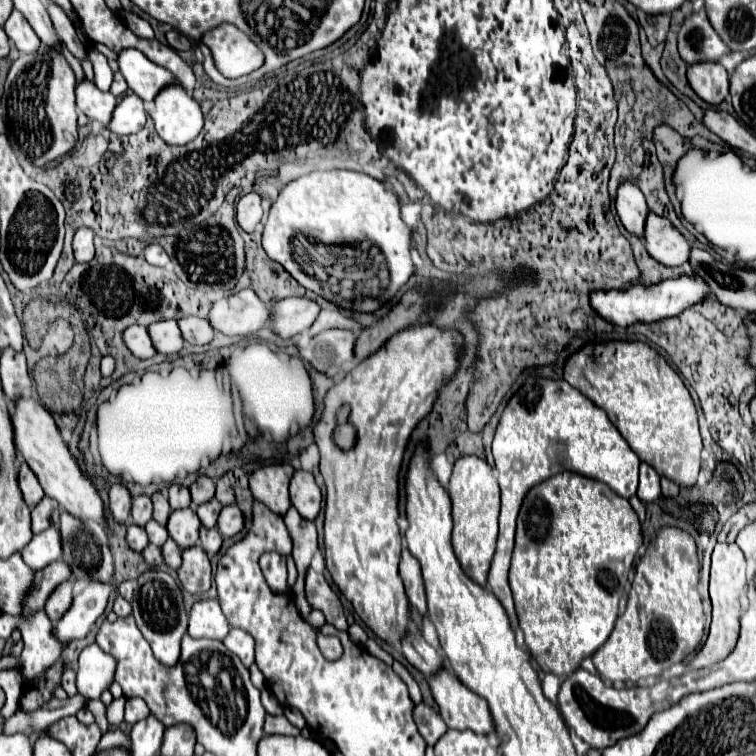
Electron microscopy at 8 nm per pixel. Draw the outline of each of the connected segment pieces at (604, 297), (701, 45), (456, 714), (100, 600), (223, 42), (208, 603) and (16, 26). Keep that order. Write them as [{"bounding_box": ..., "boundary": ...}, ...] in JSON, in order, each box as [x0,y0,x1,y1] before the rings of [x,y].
[{"bounding_box":[590,274,710,326],"boundary":[[[696,274],[690,276],[680,276],[676,280],[668,278],[656,286],[642,286],[642,284],[634,284],[628,290],[608,290],[608,292],[592,292],[590,294],[590,302],[592,308],[608,322],[618,324],[618,326],[630,326],[634,322],[654,322],[654,320],[662,320],[666,316],[676,316],[682,310],[698,304],[704,300],[704,296],[710,290],[706,288],[704,280],[698,280]]]},{"bounding_box":[678,10,730,64],"boundary":[[[704,10],[688,16],[678,32],[678,52],[686,64],[718,62],[730,48],[722,44]]]},{"bounding_box":[430,668,494,734],"boundary":[[[450,668],[430,678],[434,700],[440,708],[440,716],[452,730],[472,730],[476,734],[494,732],[494,720],[488,710],[488,702],[478,698],[472,690],[452,674]]]},{"bounding_box":[54,582,112,644],"boundary":[[[90,582],[82,592],[74,596],[62,620],[54,624],[54,636],[58,636],[62,644],[78,638],[86,638],[96,618],[104,612],[110,592],[112,592],[112,584]]]},{"bounding_box":[206,24,264,78],"boundary":[[[220,24],[218,28],[212,28],[208,34],[206,34],[206,46],[214,53],[215,65],[221,74],[224,74],[226,78],[240,78],[240,76],[246,76],[254,70],[258,70],[262,64],[264,64],[264,56],[262,56],[262,50],[252,42],[248,42],[248,36],[234,28],[232,24]]]},{"bounding_box":[188,600,230,640],"boundary":[[[200,600],[190,610],[188,620],[188,634],[192,638],[210,638],[210,640],[224,640],[230,632],[226,624],[226,616],[218,600]]]},{"bounding_box":[4,10,40,54],"boundary":[[[12,10],[4,30],[20,54],[30,54],[40,48],[38,36],[34,36],[34,30],[30,28],[30,24],[26,24],[26,20],[22,20],[22,14],[18,10]]]}]

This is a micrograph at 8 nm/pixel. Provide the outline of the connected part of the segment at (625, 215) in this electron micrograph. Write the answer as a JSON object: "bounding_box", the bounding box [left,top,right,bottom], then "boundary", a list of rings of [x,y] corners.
{"bounding_box":[616,180,648,236],"boundary":[[[626,180],[618,186],[616,194],[616,212],[622,224],[636,236],[642,236],[644,222],[648,216],[648,206],[642,190],[632,180]]]}

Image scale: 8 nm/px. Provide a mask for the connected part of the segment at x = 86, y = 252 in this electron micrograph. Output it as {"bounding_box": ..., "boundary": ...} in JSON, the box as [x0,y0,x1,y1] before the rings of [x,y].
{"bounding_box":[74,228,94,264],"boundary":[[[80,228],[74,234],[74,258],[78,264],[94,258],[94,232],[90,228]]]}

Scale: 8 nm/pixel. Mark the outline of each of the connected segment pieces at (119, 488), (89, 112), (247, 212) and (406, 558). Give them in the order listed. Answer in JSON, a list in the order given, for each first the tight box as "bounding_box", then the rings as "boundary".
[{"bounding_box":[108,484,130,524],"boundary":[[[114,484],[108,496],[110,496],[110,502],[108,502],[110,514],[114,516],[116,522],[124,524],[130,516],[130,492],[122,484]]]},{"bounding_box":[76,80,118,126],"boundary":[[[84,80],[76,86],[76,106],[82,110],[90,120],[98,120],[102,126],[110,122],[110,116],[118,104],[118,98],[112,94],[104,94],[96,88],[94,82]]]},{"bounding_box":[238,192,262,232],"boundary":[[[250,192],[250,194],[242,196],[240,202],[238,202],[238,224],[246,232],[252,232],[260,220],[262,220],[260,196],[256,192]]]},{"bounding_box":[400,548,426,614],"boundary":[[[406,548],[402,550],[400,578],[404,582],[404,588],[406,588],[410,604],[420,614],[426,614],[426,592],[424,592],[424,582],[422,582],[422,576],[420,576],[420,564]]]}]

